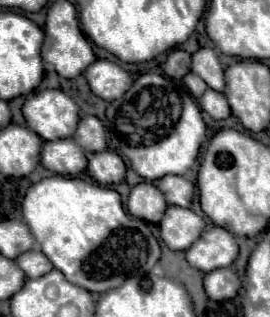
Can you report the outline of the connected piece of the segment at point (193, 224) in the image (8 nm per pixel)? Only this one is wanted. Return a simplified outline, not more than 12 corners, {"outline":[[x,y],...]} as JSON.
{"outline":[[169,206],[159,222],[171,250],[187,250],[205,222],[193,210]]}

